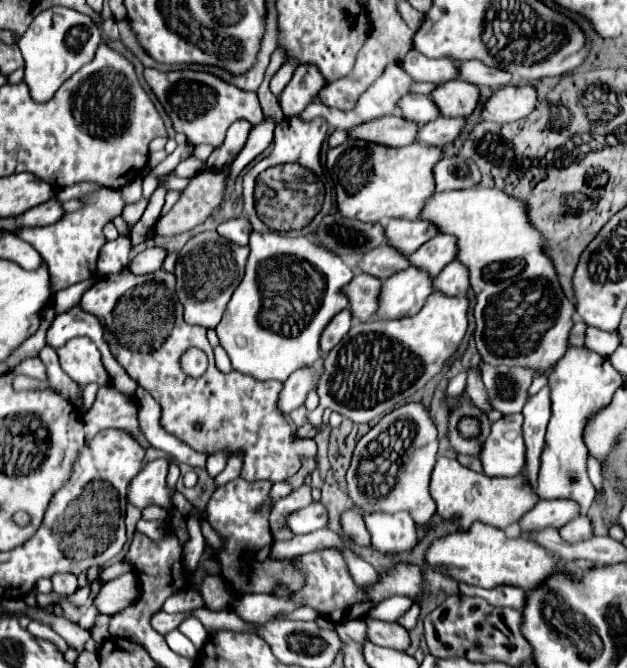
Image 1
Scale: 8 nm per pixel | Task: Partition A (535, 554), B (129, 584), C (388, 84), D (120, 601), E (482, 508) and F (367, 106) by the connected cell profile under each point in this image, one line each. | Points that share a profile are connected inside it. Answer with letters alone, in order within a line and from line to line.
A
B D
C F
E

